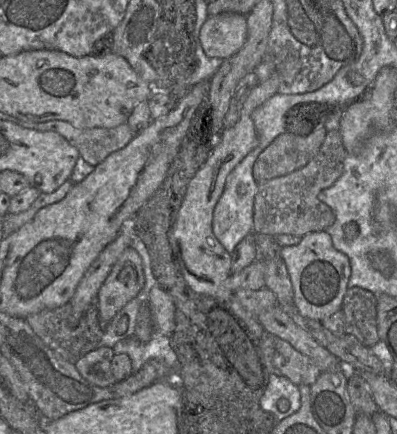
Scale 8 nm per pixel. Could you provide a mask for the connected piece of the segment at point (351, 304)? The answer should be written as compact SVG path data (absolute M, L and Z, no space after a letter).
M359 287L348 288L342 301L345 333L355 336L367 347L380 340L377 332L376 305L376 296Z

